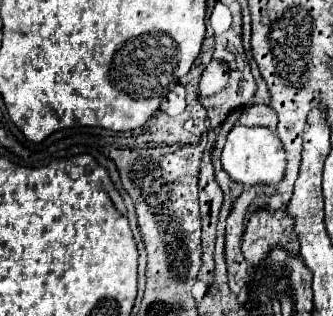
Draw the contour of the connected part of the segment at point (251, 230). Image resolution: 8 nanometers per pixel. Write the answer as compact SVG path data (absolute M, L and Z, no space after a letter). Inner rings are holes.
M257 210L249 220L241 242L245 260L249 264L259 264L273 246L285 246L289 252L299 252L293 224L295 220L291 220L287 210Z

